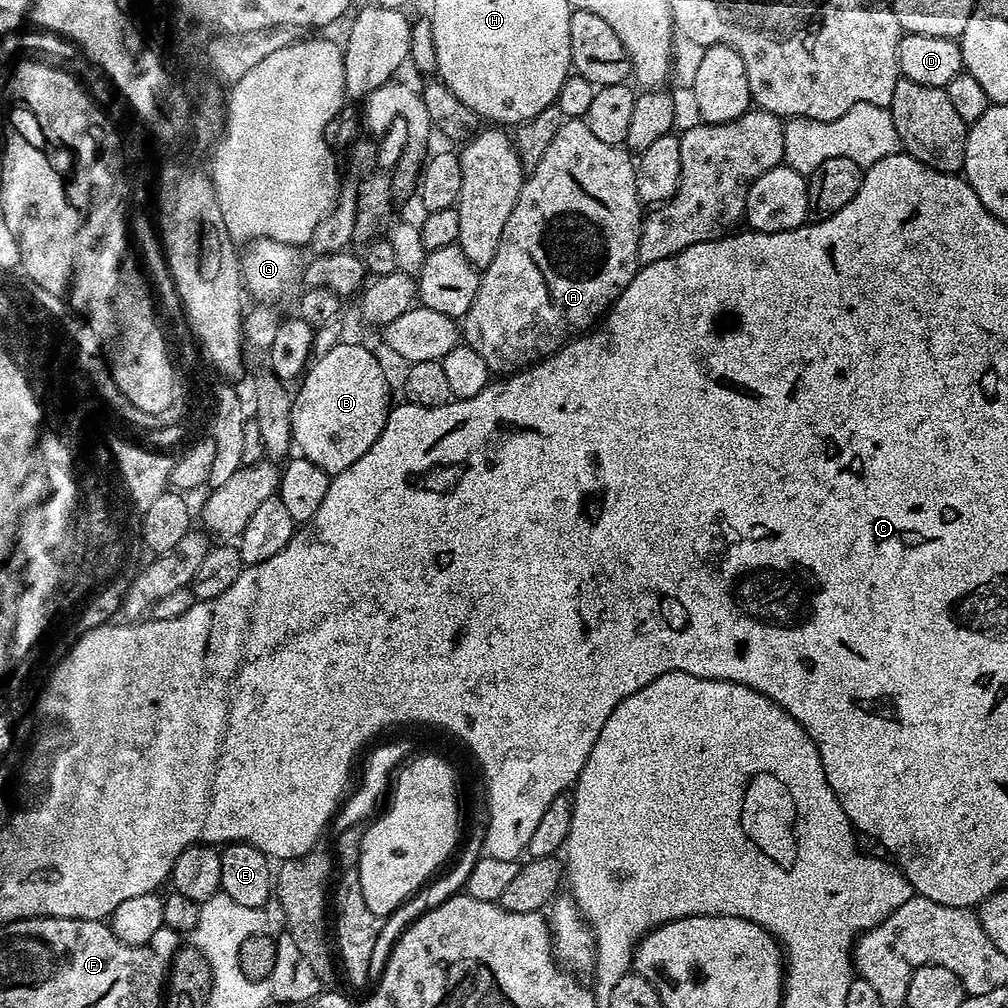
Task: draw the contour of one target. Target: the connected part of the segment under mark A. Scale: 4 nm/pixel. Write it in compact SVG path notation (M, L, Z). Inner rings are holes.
M565 119L562 130L558 130L558 134L554 134L554 142L550 142L550 146L546 146L546 154L542 154L542 162L538 162L538 166L527 173L522 190L518 194L518 202L514 202L514 211L510 213L506 227L502 230L502 242L498 242L498 251L494 253L494 262L490 262L490 266L483 269L478 294L474 298L470 310L462 318L463 343L471 346L485 360L488 371L492 374L515 374L525 368L532 367L533 364L539 364L547 356L553 356L554 353L561 351L565 344L575 341L581 334L587 333L615 304L616 299L626 290L626 286L630 286L630 282L636 277L640 264L638 238L640 237L641 223L642 205L636 193L636 165L633 157L623 147L601 142L583 119Z

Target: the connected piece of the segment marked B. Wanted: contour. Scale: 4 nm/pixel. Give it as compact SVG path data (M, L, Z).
M341 342L309 363L298 387L300 389L295 389L292 402L292 443L295 451L314 462L314 466L322 466L329 477L334 477L346 470L346 466L354 466L354 462L358 462L358 458L362 458L362 454L366 454L366 450L370 450L382 434L390 411L388 376L379 358L366 345Z

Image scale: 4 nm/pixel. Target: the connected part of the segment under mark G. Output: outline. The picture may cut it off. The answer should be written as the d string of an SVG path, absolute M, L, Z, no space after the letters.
M254 240L247 245L242 256L244 287L247 295L256 300L280 300L284 292L288 292L304 276L304 284L313 288L329 288L342 298L355 297L365 287L366 269L364 261L352 250L330 253L328 256L311 257L304 268L304 260L300 257L301 249L294 244L282 244L273 240Z

